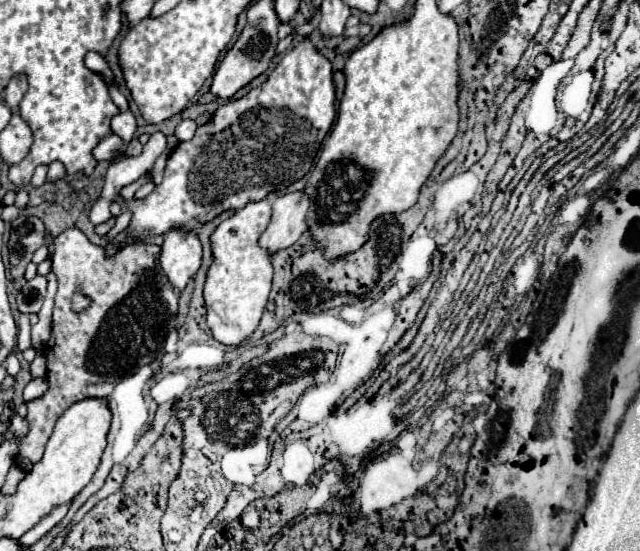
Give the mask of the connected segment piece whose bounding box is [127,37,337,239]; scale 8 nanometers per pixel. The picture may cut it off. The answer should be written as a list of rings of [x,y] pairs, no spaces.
[[[305,37],[295,49],[285,53],[265,83],[253,87],[247,95],[235,101],[227,101],[213,115],[211,121],[201,125],[191,141],[179,143],[167,159],[163,183],[141,201],[127,201],[127,209],[133,213],[127,227],[127,237],[163,235],[171,227],[193,229],[195,223],[207,223],[227,209],[241,209],[251,201],[265,199],[271,191],[277,191],[285,181],[285,187],[299,181],[313,165],[313,159],[335,119],[335,83],[331,61],[323,57],[315,45]]]

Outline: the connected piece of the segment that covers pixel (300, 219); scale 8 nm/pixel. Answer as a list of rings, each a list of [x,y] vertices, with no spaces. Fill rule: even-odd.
[[[303,191],[287,193],[275,199],[273,217],[267,231],[261,235],[261,247],[269,251],[279,251],[293,245],[307,231],[307,211],[311,199]]]

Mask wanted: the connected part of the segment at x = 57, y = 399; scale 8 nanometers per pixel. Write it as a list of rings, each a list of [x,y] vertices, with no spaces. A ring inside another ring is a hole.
[[[77,227],[65,229],[61,235],[55,237],[55,255],[53,255],[53,271],[57,275],[59,287],[55,295],[55,309],[53,309],[53,327],[51,339],[45,347],[47,357],[47,383],[49,391],[27,403],[27,421],[31,425],[29,435],[21,441],[19,455],[27,457],[31,463],[37,463],[43,457],[43,449],[47,439],[53,433],[55,421],[73,405],[87,397],[109,397],[115,383],[123,377],[129,377],[139,367],[153,363],[165,345],[167,335],[175,329],[175,315],[177,315],[177,291],[169,283],[163,269],[157,269],[161,247],[149,243],[129,243],[119,247],[111,257],[107,257],[107,249],[101,245],[93,245],[85,233]],[[75,293],[83,293],[91,299],[91,305],[85,311],[73,311],[71,299]]]

